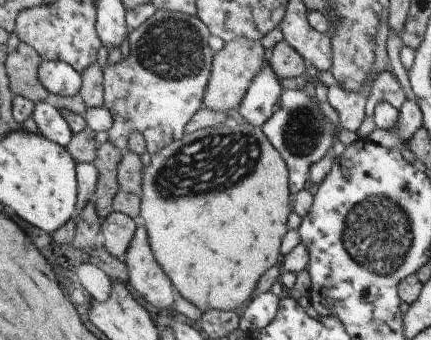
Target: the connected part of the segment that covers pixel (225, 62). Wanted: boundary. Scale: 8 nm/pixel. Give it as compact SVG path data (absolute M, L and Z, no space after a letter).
M239 37L238 40L226 42L219 52L215 52L204 105L219 112L225 112L228 109L238 111L240 103L247 95L248 88L251 87L252 82L265 66L267 57L270 57L269 51L264 48L260 40Z

